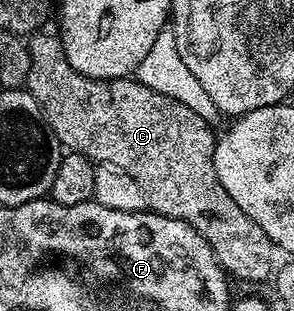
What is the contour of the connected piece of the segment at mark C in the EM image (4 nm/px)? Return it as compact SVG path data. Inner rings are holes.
M35 33L29 36L32 69L28 69L28 81L26 82L25 90L29 91L30 96L36 101L36 105L40 105L42 115L48 121L54 136L62 142L63 148L66 151L75 151L81 155L86 155L89 159L93 159L95 164L111 163L112 165L120 165L120 169L124 169L124 173L128 173L134 178L136 185L140 185L140 189L144 189L144 197L149 210L155 211L158 215L167 215L192 225L192 229L196 229L196 233L200 233L204 237L204 241L208 241L208 245L214 250L214 256L218 258L218 264L220 264L227 276L233 277L235 280L237 280L236 278L243 279L246 283L258 283L261 279L266 278L266 280L269 280L272 275L270 262L273 261L274 255L276 256L276 248L264 233L264 229L260 229L260 225L256 225L256 221L252 221L252 217L248 217L248 213L244 213L244 209L240 209L240 205L236 205L236 201L232 201L232 197L228 197L228 193L224 193L224 185L220 185L220 177L216 177L216 169L214 168L216 135L215 132L210 132L213 131L211 124L206 123L204 117L196 117L196 113L192 113L192 109L188 109L188 105L180 105L180 101L172 101L172 97L164 97L164 93L156 93L156 89L148 89L148 85L139 83L137 78L93 79L87 75L82 75L76 69L72 69L68 57L64 53L61 38L57 34L46 34Z

